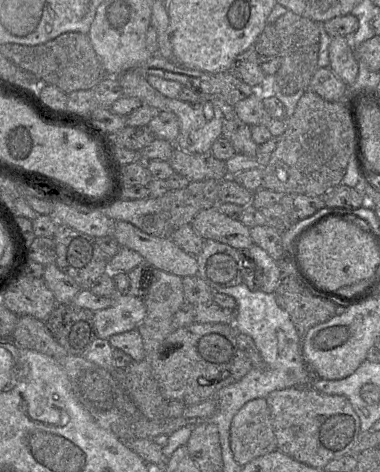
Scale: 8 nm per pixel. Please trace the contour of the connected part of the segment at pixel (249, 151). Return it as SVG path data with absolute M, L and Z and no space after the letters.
M226 110L222 137L227 139L237 154L256 157L259 145L251 136L251 128L244 123L232 110Z

